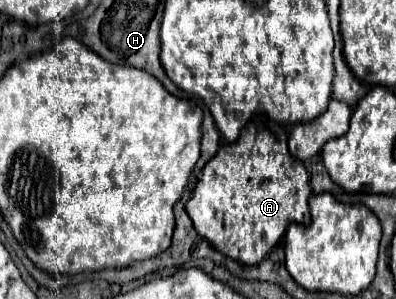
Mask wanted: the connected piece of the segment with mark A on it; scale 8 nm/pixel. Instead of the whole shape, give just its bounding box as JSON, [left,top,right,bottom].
[185,117,309,265]

